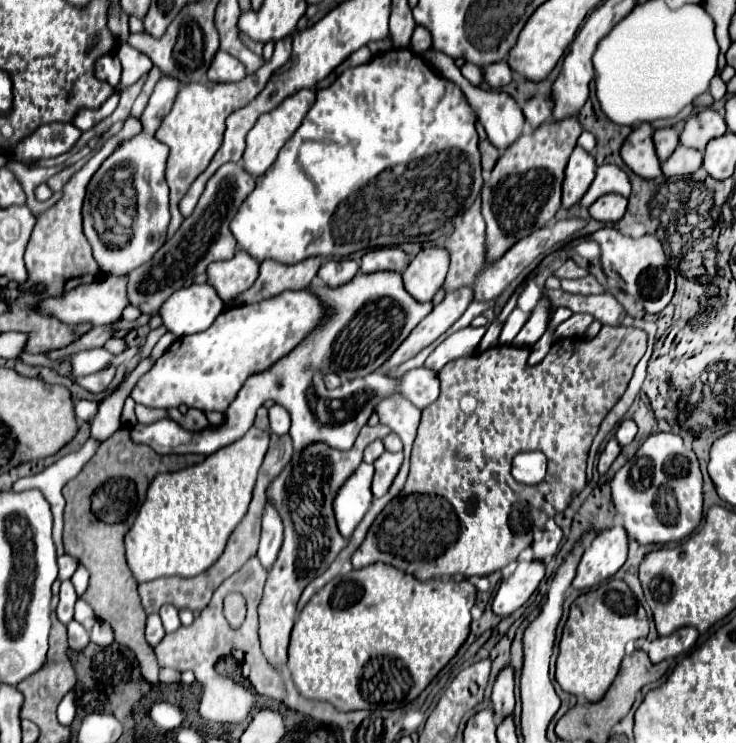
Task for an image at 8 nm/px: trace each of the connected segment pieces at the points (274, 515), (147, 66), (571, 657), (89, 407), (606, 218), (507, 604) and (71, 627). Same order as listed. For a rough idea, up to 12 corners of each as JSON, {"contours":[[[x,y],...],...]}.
{"contours":[[[267,497],[261,517],[259,561],[275,563],[283,543],[283,523]],[[131,45],[117,49],[123,65],[121,85],[135,83],[153,69],[145,53]],[[613,579],[571,603],[557,683],[599,701],[647,613]],[[79,401],[77,423],[91,423],[97,415],[97,401]],[[615,193],[599,197],[589,213],[603,223],[617,223],[627,199]],[[521,561],[501,581],[491,605],[499,617],[523,607],[545,575],[545,563]],[[77,621],[67,625],[69,647],[85,649],[89,633]]]}

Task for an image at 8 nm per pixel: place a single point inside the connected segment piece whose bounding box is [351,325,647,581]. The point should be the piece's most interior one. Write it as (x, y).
(458, 513)

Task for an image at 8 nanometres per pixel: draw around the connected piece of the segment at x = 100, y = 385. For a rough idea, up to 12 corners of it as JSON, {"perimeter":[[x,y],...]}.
{"perimeter":[[115,369],[93,373],[77,383],[91,393],[109,387]]}

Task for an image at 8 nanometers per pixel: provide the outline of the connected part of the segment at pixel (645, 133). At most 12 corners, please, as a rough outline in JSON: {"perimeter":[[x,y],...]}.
{"perimeter":[[649,123],[633,127],[621,159],[643,179],[661,175]]}

